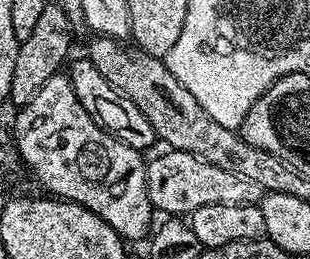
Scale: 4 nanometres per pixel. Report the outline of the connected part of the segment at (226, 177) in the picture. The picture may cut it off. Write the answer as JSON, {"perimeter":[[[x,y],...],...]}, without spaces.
{"perimeter":[[[179,149],[162,151],[159,157],[149,158],[146,165],[146,186],[150,202],[162,215],[188,215],[196,211],[196,207],[208,207],[208,203],[236,203],[237,205],[253,205],[261,202],[264,190],[260,183],[252,183],[249,179],[240,179],[240,175],[232,175],[232,171],[224,171],[224,167],[216,167],[204,159]]]}

